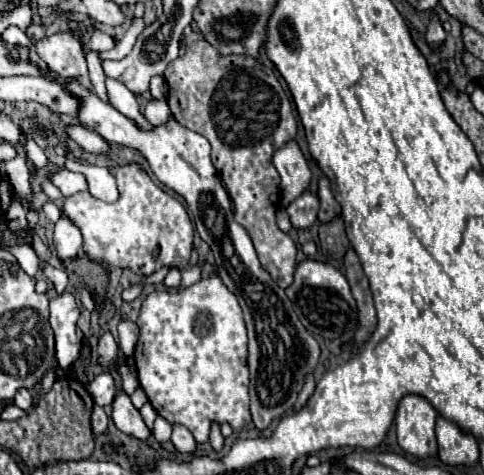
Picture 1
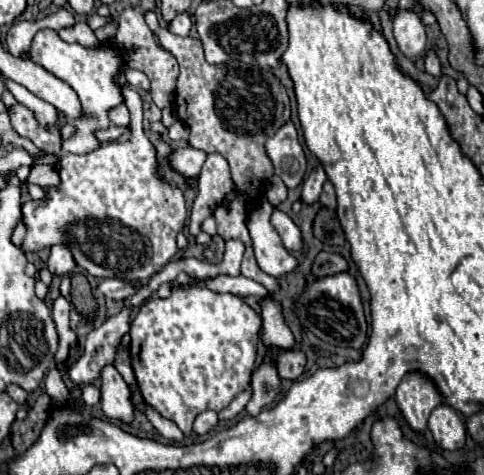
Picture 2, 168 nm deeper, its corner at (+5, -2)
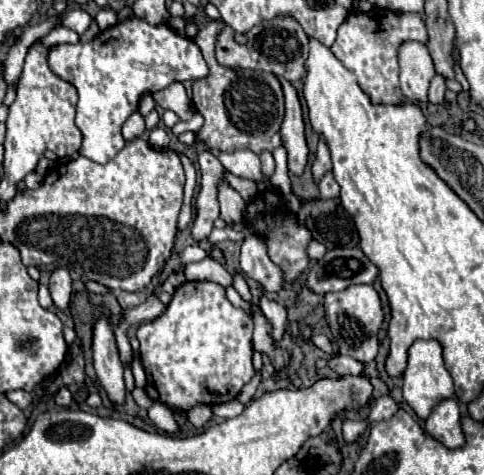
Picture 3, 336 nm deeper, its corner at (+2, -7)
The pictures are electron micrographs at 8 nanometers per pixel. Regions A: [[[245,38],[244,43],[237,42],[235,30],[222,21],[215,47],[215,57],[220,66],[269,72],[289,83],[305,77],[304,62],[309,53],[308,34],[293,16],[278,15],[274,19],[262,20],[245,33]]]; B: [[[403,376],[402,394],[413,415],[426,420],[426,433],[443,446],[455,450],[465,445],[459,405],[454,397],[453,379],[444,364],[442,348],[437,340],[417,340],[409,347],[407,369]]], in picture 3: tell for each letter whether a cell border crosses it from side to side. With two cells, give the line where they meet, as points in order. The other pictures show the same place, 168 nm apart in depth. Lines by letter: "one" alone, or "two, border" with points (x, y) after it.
A: one
B: two, border (454, 398), (442, 399), (431, 410), (426, 419)

